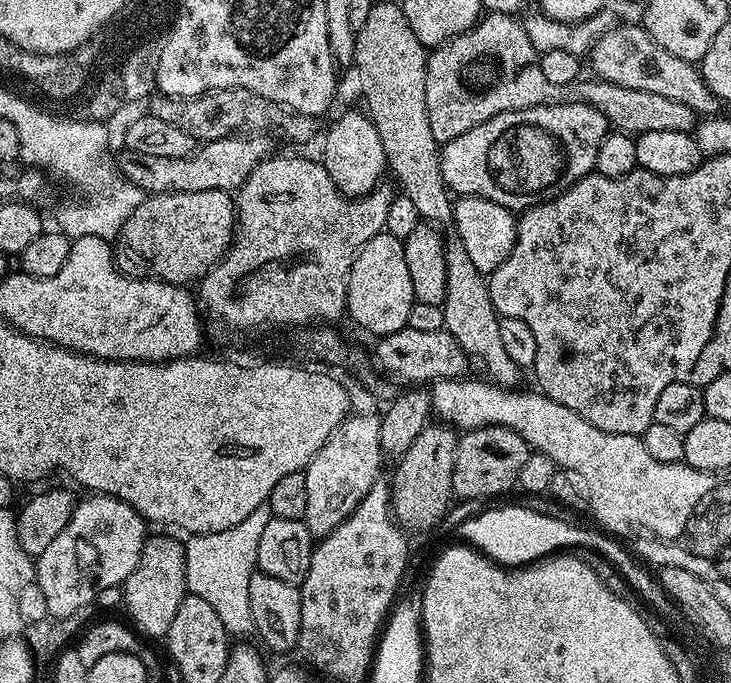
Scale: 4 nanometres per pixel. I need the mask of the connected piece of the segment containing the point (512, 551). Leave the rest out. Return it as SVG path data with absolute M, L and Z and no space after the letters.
M502 506L486 510L466 521L460 526L461 534L473 549L482 553L490 560L503 567L523 567L528 563L535 563L554 553L580 546L585 551L594 551L606 558L621 574L628 585L635 590L637 597L652 607L659 615L669 615L672 610L671 600L659 584L657 577L651 576L638 564L635 555L614 536L598 528L582 528L566 521L536 512L522 506Z

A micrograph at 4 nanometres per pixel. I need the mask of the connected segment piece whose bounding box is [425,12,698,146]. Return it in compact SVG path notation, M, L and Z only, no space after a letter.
M488 12L481 15L470 30L458 34L445 44L438 44L427 53L426 66L426 114L429 115L430 131L440 146L449 144L458 134L466 134L466 130L474 130L474 126L482 126L486 118L494 118L494 114L506 114L510 110L526 110L530 106L563 102L567 99L579 100L581 104L594 106L615 131L627 132L635 138L650 130L678 130L692 132L698 123L698 117L690 106L682 106L682 102L674 102L671 98L662 98L659 94L650 94L650 90L630 90L630 86L618 86L614 82L606 82L599 78L581 79L574 84L551 84L540 69L538 50L530 42L528 32L523 23L515 15L506 12Z

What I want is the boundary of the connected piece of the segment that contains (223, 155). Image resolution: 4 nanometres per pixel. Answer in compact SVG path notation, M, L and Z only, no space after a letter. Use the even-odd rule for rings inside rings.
M239 134L201 143L186 158L158 158L151 154L125 151L118 162L119 171L128 183L138 186L145 194L158 192L197 192L198 190L239 189L253 170L270 155L269 137L264 134Z

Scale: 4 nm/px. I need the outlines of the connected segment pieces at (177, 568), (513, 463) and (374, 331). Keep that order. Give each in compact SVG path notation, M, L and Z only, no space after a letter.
M149 535L144 541L139 566L127 576L122 587L124 589L123 607L128 608L129 618L127 619L145 637L167 637L170 622L174 622L174 614L178 614L178 606L182 606L188 587L184 565L184 544L176 541L172 536Z
M506 426L467 429L457 442L453 493L464 500L484 500L487 496L500 496L515 489L529 451L527 442Z
M382 231L356 252L354 266L348 275L347 319L365 328L372 338L389 336L408 327L410 306L414 303L414 286L410 283L410 270L406 266L404 241Z

